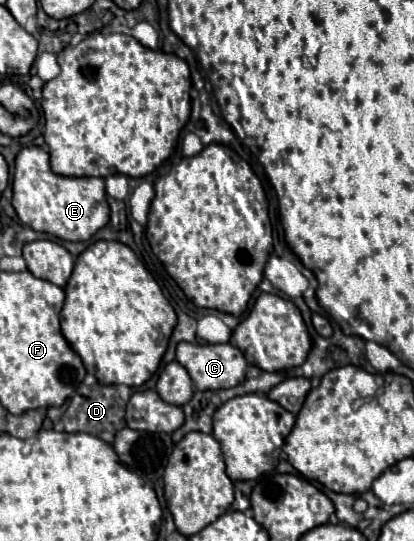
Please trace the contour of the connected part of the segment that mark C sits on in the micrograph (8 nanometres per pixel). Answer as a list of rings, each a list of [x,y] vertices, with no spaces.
[[[182,341],[176,347],[176,361],[190,373],[194,387],[200,391],[228,389],[228,387],[234,387],[246,379],[248,363],[246,363],[242,351],[230,343],[210,345],[210,343],[186,343],[186,341]]]

